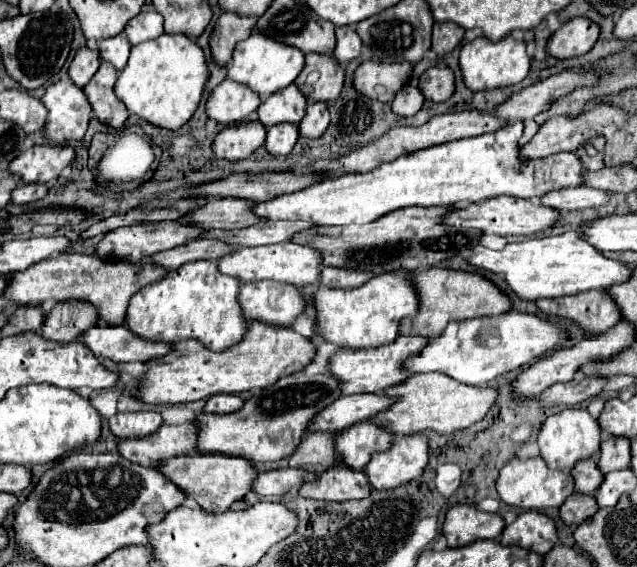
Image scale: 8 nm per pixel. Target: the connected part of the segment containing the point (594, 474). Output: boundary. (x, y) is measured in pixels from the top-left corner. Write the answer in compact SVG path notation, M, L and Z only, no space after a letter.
M594 458L578 462L572 470L572 476L574 476L574 482L576 482L574 492L590 494L590 496L598 490L598 486L602 484L602 478L604 478L604 474L598 470L598 464L596 464Z

